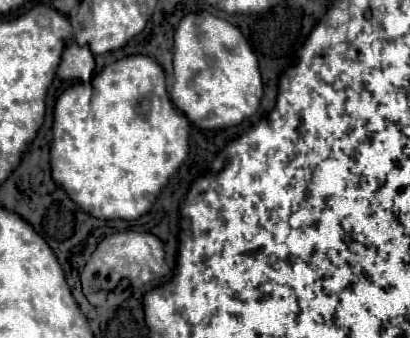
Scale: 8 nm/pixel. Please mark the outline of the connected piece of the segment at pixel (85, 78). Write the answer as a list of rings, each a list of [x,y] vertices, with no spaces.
[[[72,42],[62,54],[58,76],[66,80],[80,80],[88,84],[92,80],[92,72],[94,72],[92,52],[88,50],[88,46],[78,46],[76,42]]]

